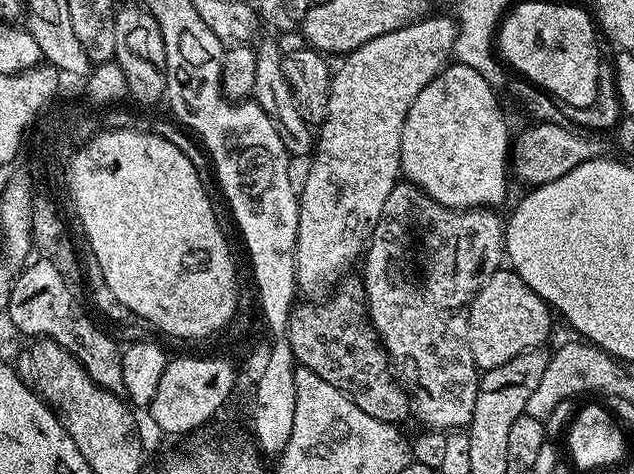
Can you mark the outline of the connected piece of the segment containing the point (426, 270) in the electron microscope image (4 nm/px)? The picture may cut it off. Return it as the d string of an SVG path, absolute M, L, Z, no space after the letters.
M408 180L398 181L397 186L387 196L387 204L383 204L383 212L379 216L379 224L375 224L373 237L367 243L367 249L363 254L365 262L365 282L363 281L363 297L367 307L370 322L373 329L377 331L377 336L381 340L381 345L385 348L385 353L391 359L392 369L395 377L405 388L405 393L409 395L409 405L412 417L418 418L422 422L422 427L430 431L452 432L460 428L468 427L471 416L475 412L475 396L477 395L477 383L479 381L479 371L475 364L475 356L471 356L471 340L469 339L469 306L473 302L473 297L477 295L477 289L482 284L483 279L494 274L496 270L502 269L505 252L505 222L497 215L498 211L493 208L454 208L439 204L431 196L427 196L421 189L414 186Z

